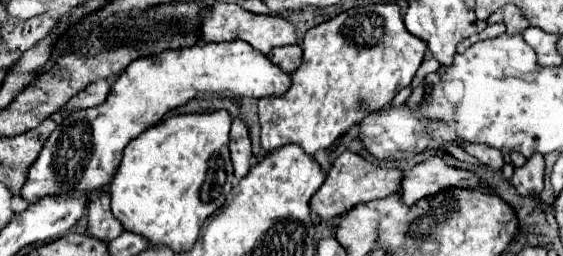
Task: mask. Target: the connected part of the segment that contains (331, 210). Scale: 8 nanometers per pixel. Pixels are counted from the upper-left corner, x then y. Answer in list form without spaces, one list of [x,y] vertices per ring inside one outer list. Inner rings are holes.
[[[344,151],[334,161],[334,167],[326,175],[326,181],[322,183],[322,187],[314,193],[310,205],[312,205],[312,211],[316,211],[322,219],[328,221],[328,219],[332,219],[336,215],[342,215],[342,213],[350,211],[358,203],[368,203],[372,199],[382,199],[382,197],[388,197],[390,193],[396,193],[400,189],[402,179],[404,179],[402,169],[382,171],[374,161],[362,157],[360,153]]]

